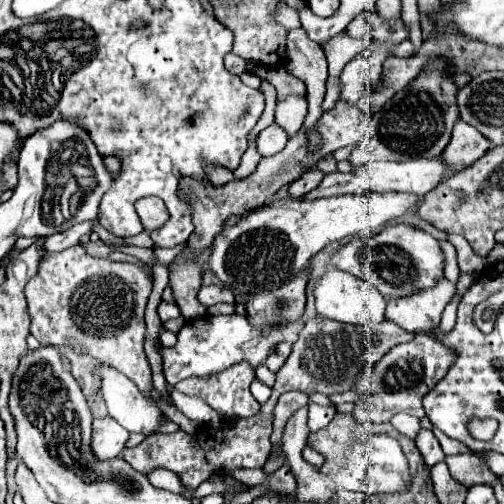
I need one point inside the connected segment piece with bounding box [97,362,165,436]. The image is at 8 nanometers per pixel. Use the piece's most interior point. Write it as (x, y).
(126, 403)

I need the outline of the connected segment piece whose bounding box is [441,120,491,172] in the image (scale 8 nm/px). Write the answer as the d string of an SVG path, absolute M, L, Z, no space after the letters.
M457 120L451 142L447 144L441 156L443 156L443 162L447 162L451 170L457 172L473 164L475 160L479 160L489 148L491 148L491 142L487 142L487 138L479 134L479 130L475 130L471 124L463 120Z

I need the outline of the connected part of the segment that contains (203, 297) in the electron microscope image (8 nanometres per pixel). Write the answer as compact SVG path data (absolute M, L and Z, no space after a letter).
M203 286L199 290L199 302L203 302L205 306L213 306L213 304L219 304L219 302L233 304L235 298L233 298L233 292L223 288L223 286Z

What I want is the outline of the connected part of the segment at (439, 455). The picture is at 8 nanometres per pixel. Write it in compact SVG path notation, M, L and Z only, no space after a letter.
M423 428L423 430L419 432L419 438L415 440L415 444L417 444L417 450L419 450L419 454L423 456L427 468L433 468L435 464L443 462L445 454L443 454L443 450L441 450L441 446L439 446L439 442L437 442L437 438L433 436L431 430L425 430L425 428Z

